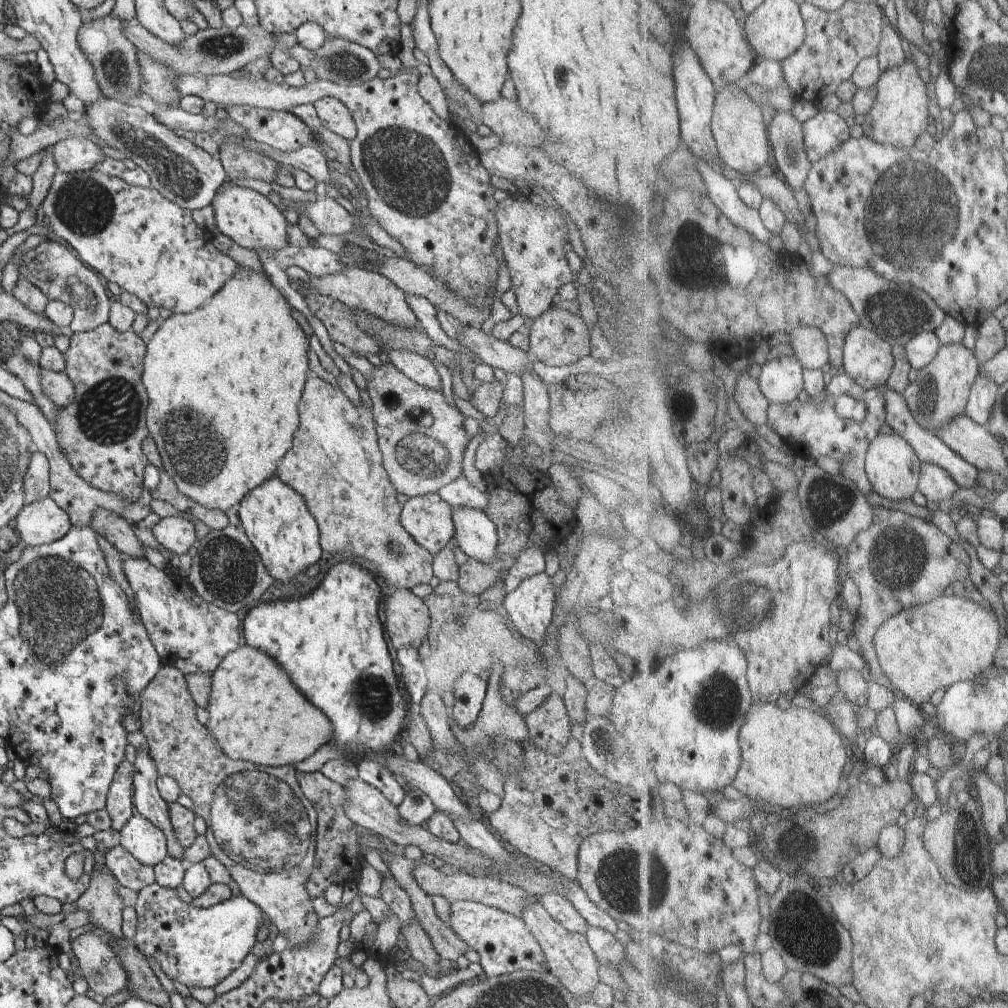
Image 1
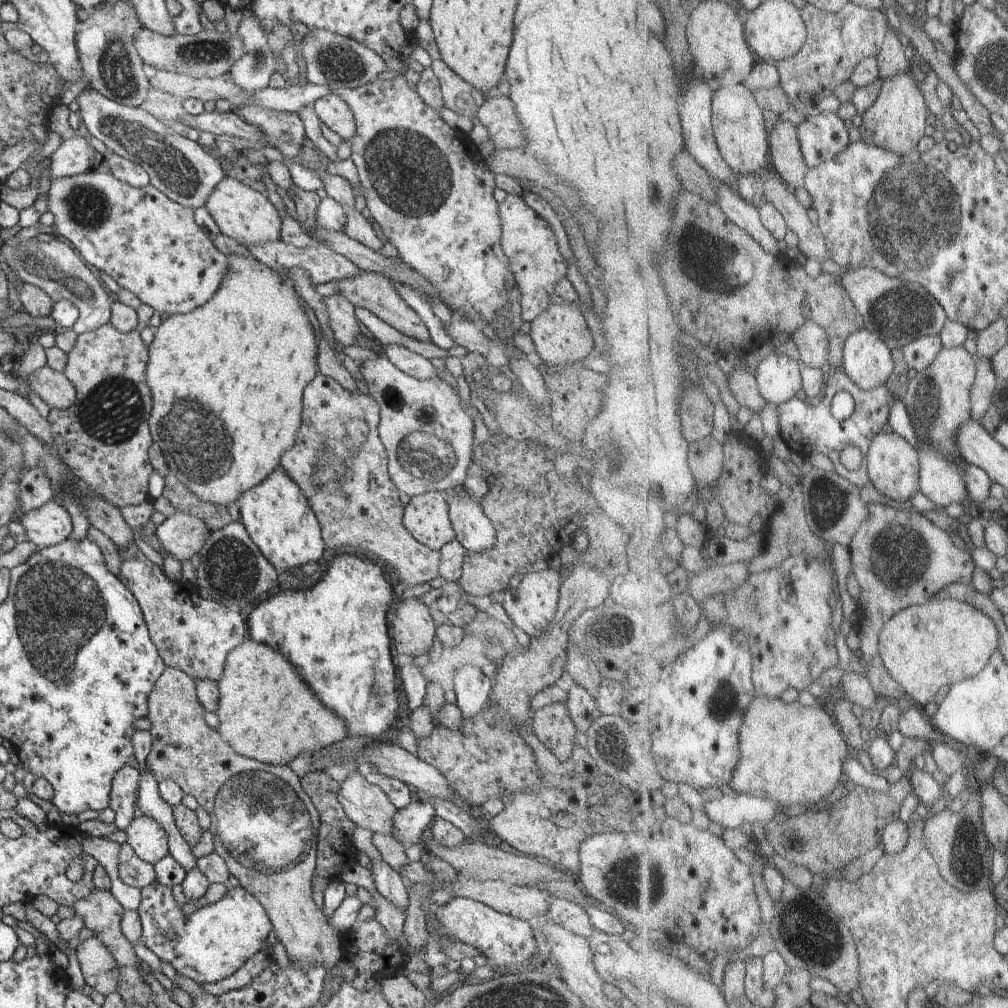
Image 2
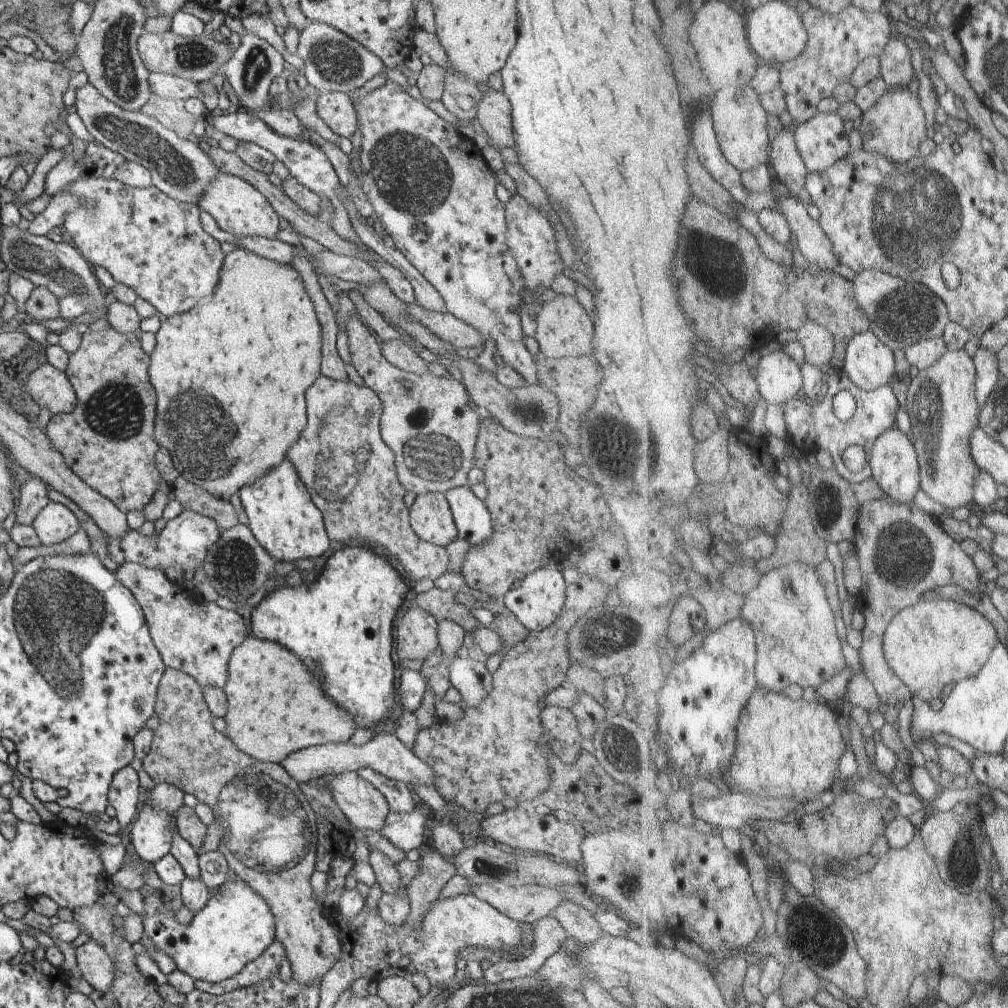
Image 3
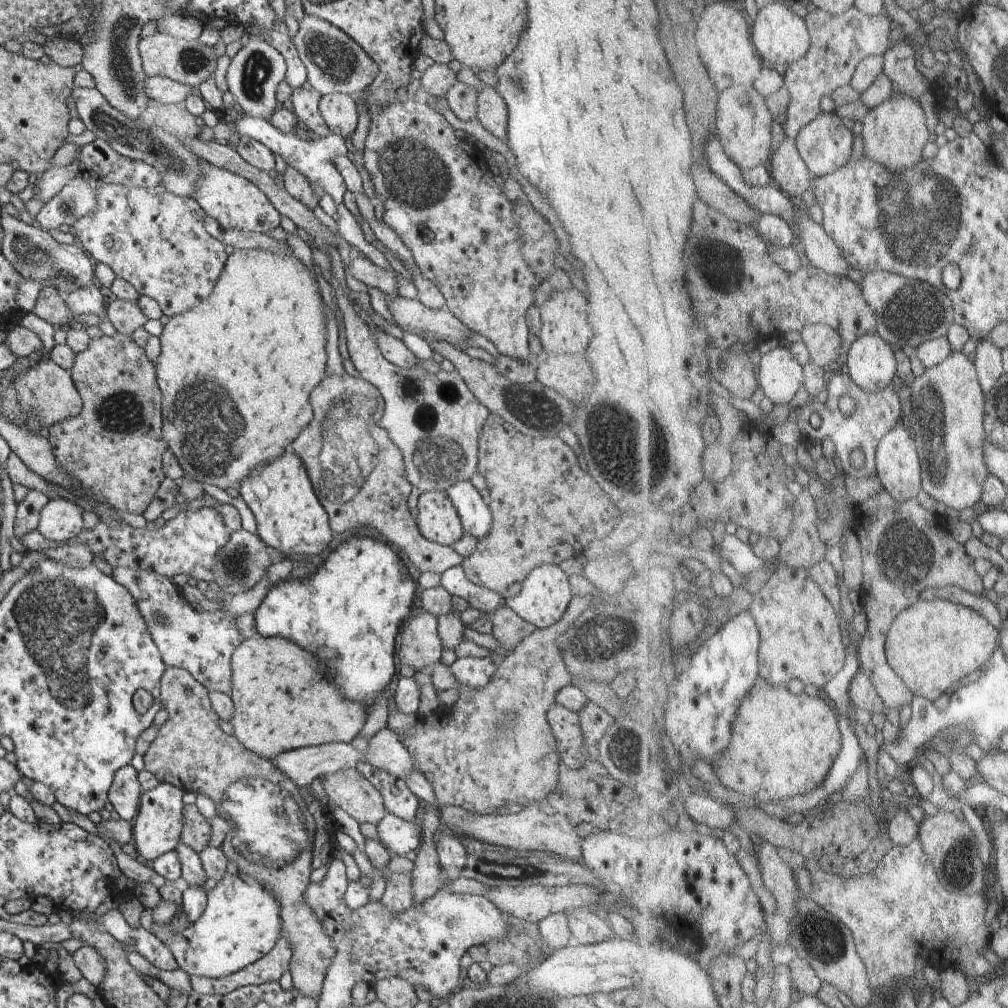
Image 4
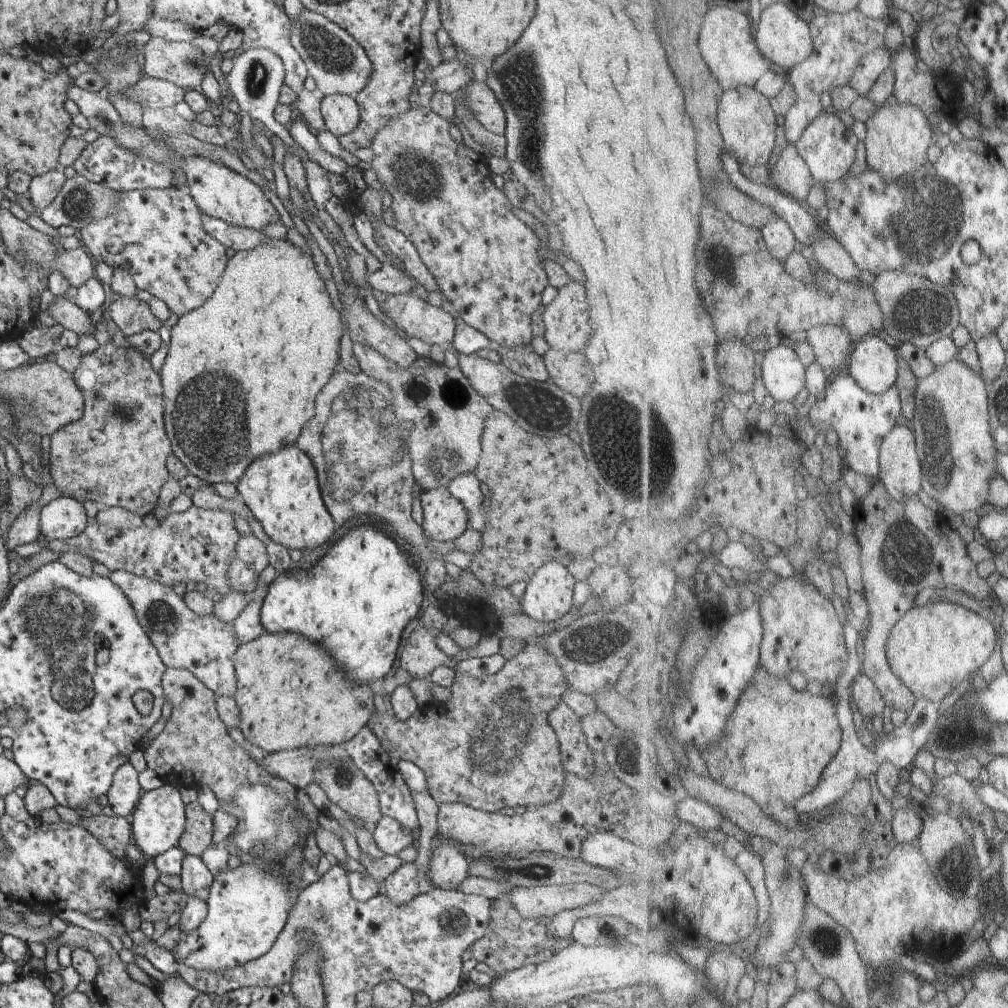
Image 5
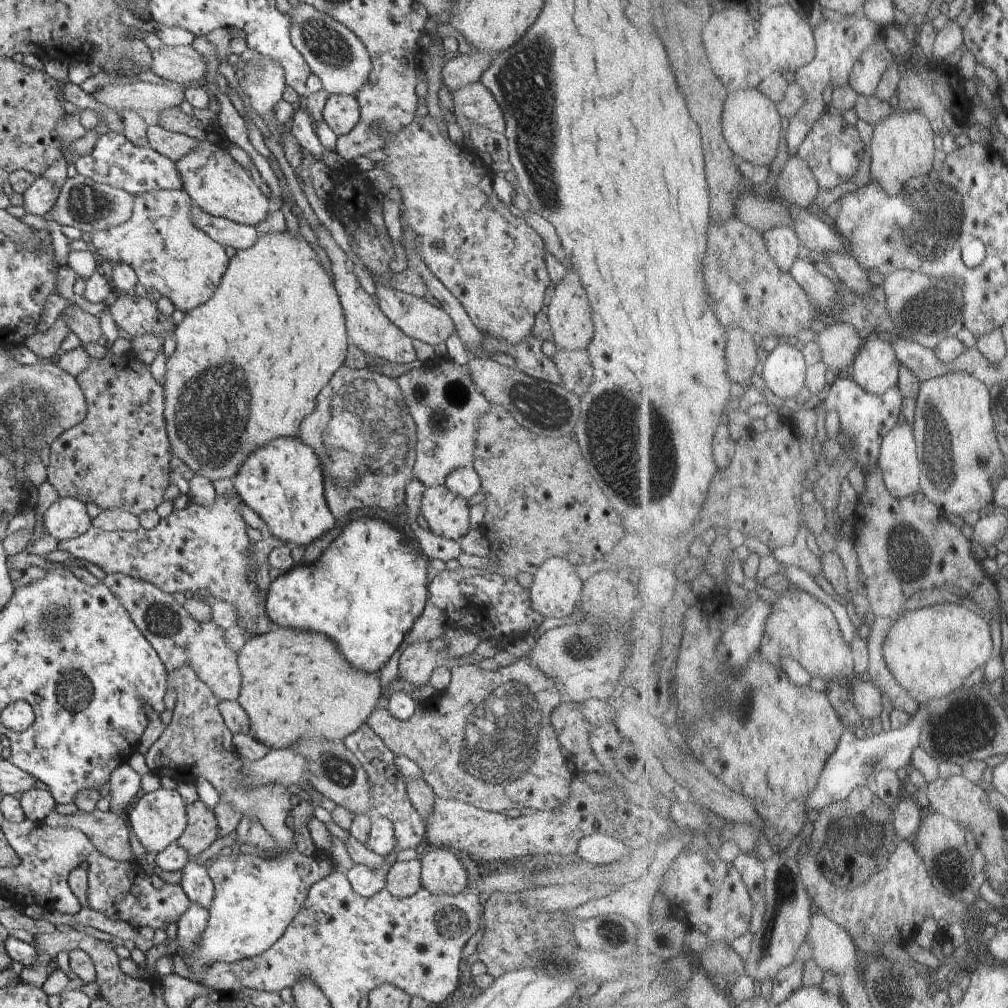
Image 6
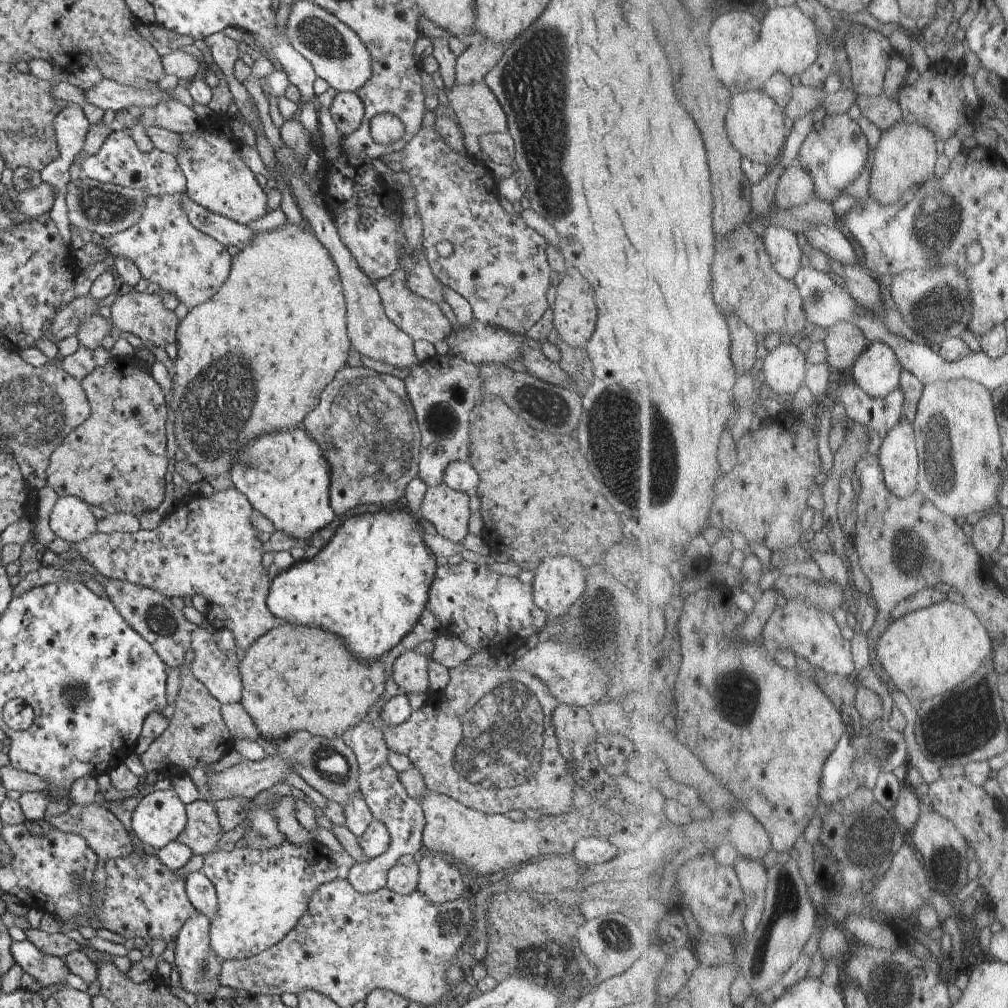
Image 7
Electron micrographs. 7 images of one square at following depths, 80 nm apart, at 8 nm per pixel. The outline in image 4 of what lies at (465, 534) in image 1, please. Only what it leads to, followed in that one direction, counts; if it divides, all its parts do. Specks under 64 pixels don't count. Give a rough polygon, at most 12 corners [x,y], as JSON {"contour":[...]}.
{"contour":[[470,479],[446,491],[457,508],[464,533],[478,540],[493,514]]}

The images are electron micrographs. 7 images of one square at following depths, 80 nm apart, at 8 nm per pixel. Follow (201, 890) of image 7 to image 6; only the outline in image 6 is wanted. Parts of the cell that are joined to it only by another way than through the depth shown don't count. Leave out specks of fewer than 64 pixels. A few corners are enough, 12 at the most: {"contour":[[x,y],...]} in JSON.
{"contour":[[192,857],[180,885],[191,903],[210,909],[213,883]]}

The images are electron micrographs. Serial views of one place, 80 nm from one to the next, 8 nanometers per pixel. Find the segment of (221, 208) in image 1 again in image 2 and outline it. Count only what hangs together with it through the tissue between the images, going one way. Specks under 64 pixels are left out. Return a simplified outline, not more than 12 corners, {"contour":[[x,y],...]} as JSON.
{"contour":[[225,174],[204,207],[244,246],[280,240],[262,193]]}

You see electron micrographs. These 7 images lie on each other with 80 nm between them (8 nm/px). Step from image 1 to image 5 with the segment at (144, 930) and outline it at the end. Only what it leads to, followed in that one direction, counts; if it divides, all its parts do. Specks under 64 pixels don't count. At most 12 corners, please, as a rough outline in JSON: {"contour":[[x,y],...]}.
{"contour":[[305,861],[282,874],[218,872],[206,918],[182,936],[178,963],[230,970],[265,956],[300,892]]}

